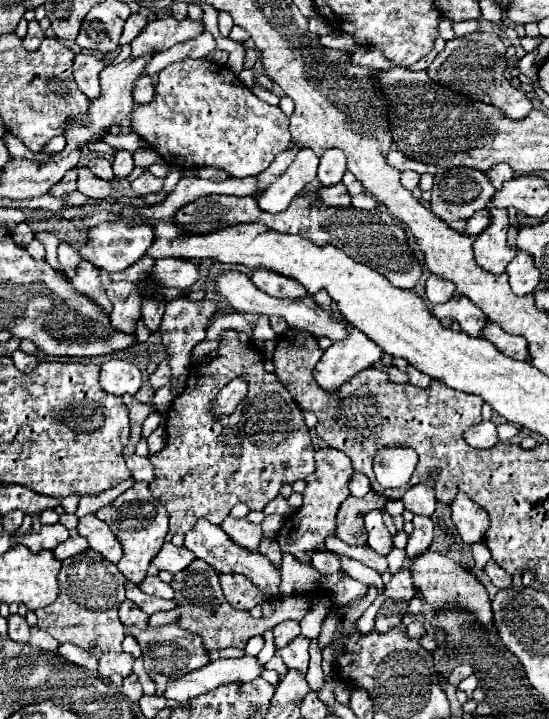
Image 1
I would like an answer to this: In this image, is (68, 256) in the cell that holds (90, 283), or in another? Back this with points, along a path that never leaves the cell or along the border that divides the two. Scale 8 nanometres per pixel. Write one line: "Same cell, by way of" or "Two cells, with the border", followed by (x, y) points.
Two cells, with the border (70, 280), (76, 274), (76, 267), (80, 264), (81, 258)

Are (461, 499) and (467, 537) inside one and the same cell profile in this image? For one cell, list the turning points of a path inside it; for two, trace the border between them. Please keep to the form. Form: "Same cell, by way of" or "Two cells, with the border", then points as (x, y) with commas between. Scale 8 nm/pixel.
Same cell, by way of (477, 528)

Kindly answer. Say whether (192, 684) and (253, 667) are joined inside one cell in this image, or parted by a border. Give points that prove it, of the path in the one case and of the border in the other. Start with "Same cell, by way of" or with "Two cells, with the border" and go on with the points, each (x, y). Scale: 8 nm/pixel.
Same cell, by way of (223, 669)

